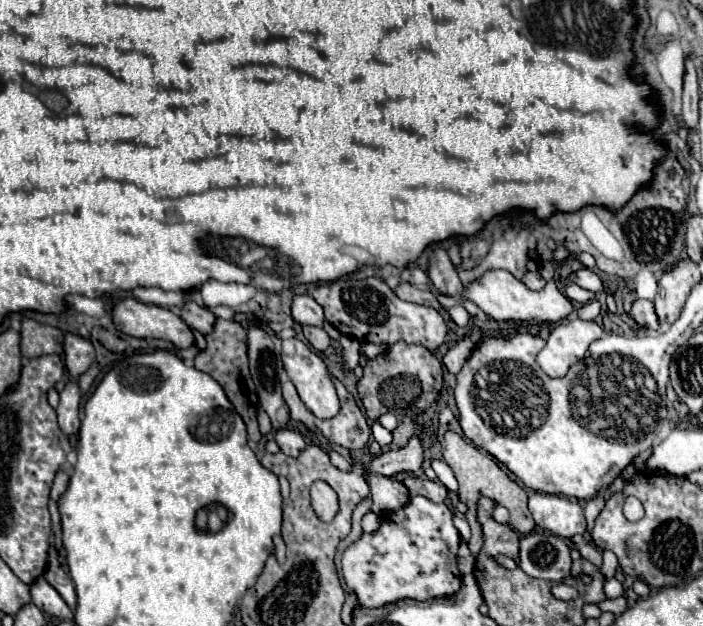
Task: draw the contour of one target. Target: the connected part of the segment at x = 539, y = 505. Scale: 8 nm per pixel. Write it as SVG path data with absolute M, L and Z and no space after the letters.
M536 491L528 499L528 507L536 525L544 531L550 531L564 539L586 533L584 509L574 499Z

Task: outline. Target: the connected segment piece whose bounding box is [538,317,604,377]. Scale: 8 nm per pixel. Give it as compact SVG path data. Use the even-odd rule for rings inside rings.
M578 317L556 325L550 331L546 347L538 353L538 365L548 377L564 377L568 367L578 363L592 341L604 335L598 323L582 321Z

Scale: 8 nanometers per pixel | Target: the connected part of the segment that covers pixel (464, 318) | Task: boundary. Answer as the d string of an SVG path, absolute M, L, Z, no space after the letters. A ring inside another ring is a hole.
M460 305L448 309L448 313L450 313L452 321L454 321L458 327L466 327L466 325L470 323L470 315L468 315L468 311L466 311L464 307L460 307Z

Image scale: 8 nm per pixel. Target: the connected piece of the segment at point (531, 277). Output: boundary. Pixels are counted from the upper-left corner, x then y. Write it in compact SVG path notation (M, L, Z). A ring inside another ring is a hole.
M526 273L522 281L524 281L530 289L534 289L534 291L544 289L544 285L546 285L546 279L544 279L540 273Z

